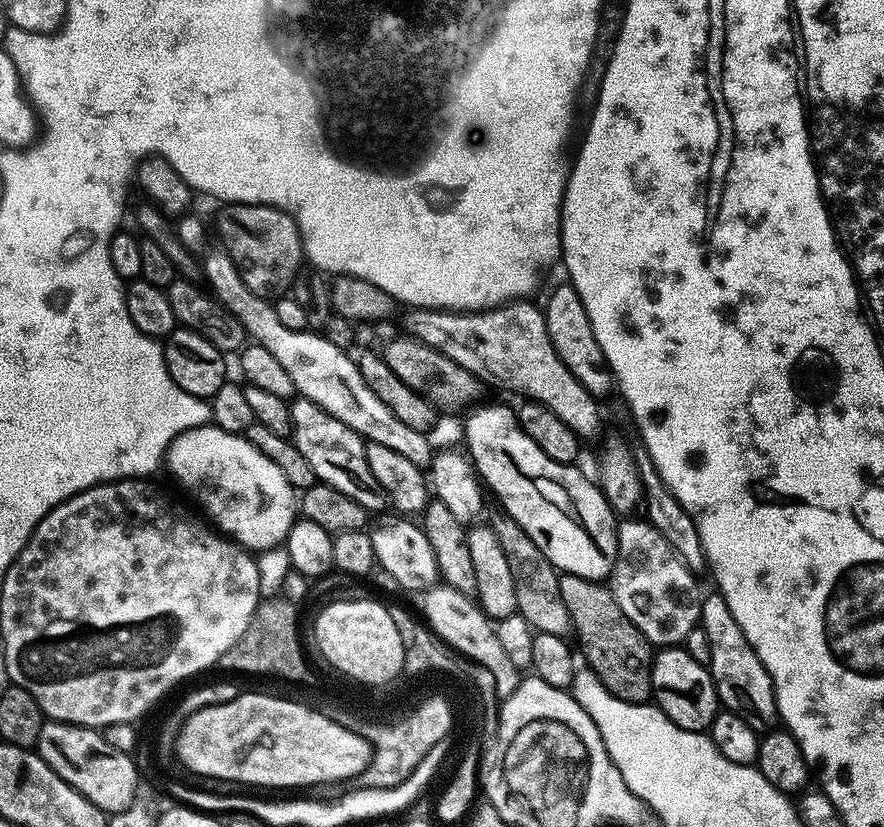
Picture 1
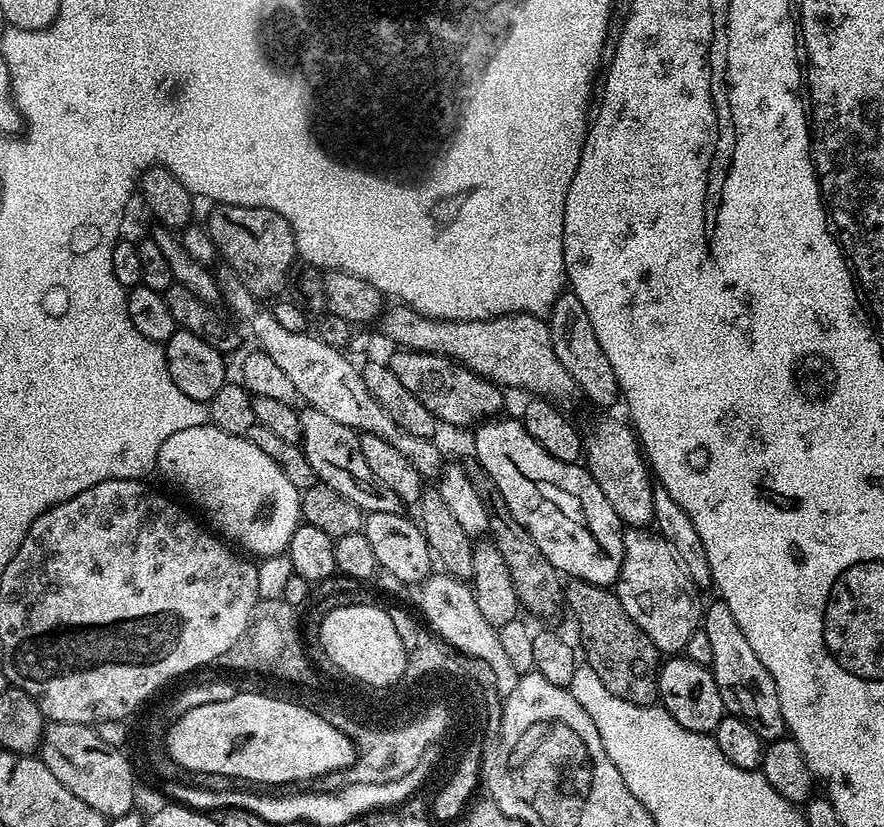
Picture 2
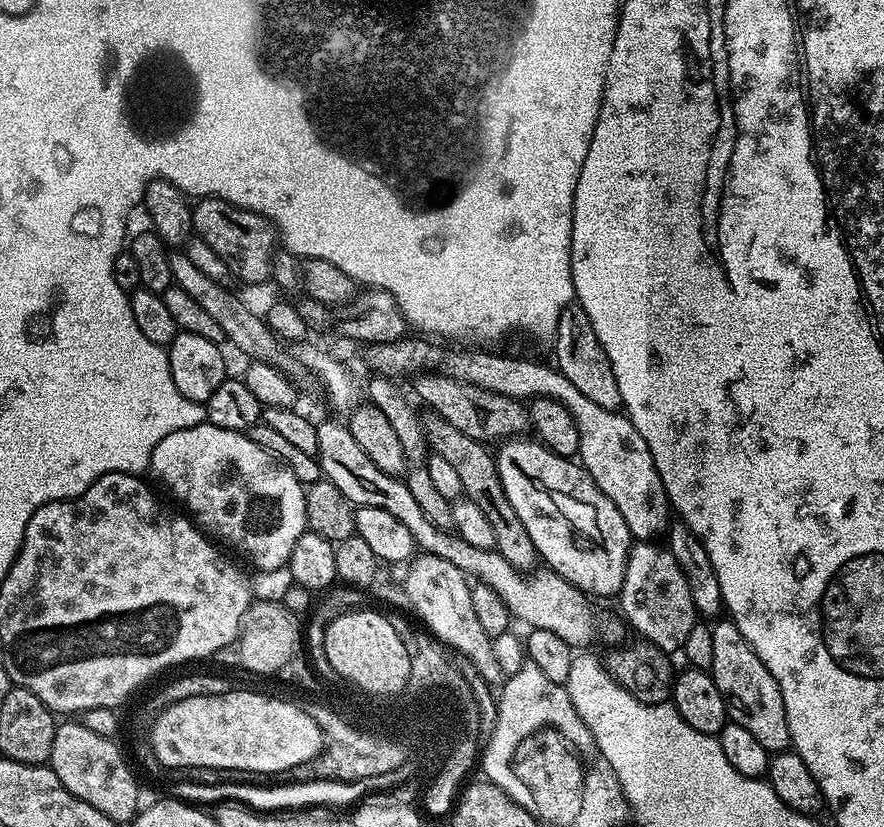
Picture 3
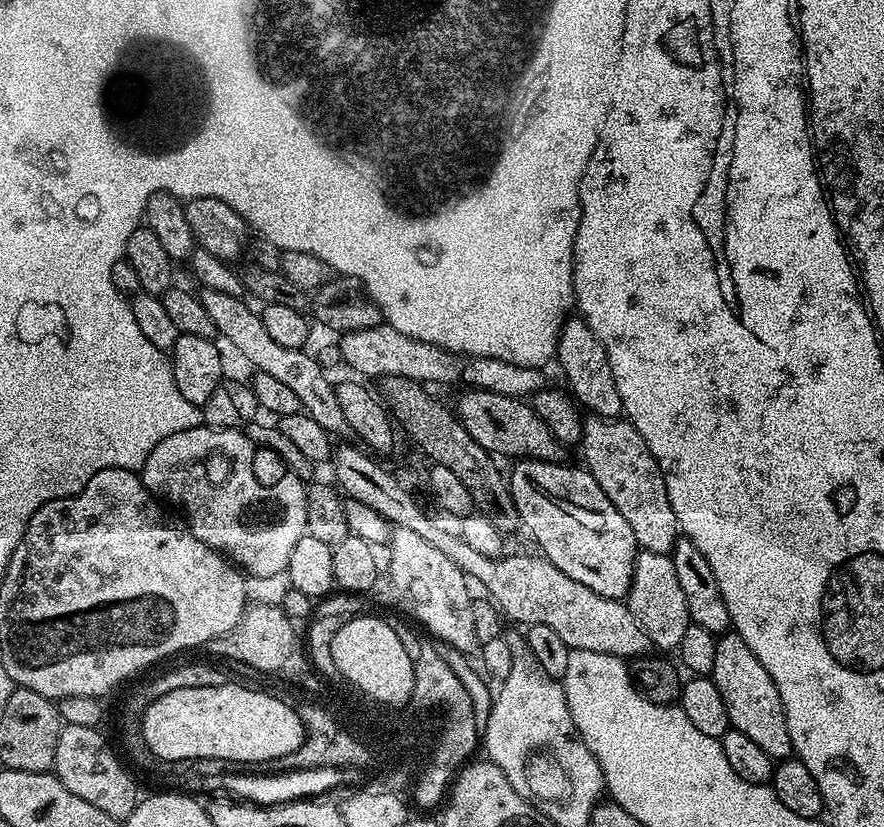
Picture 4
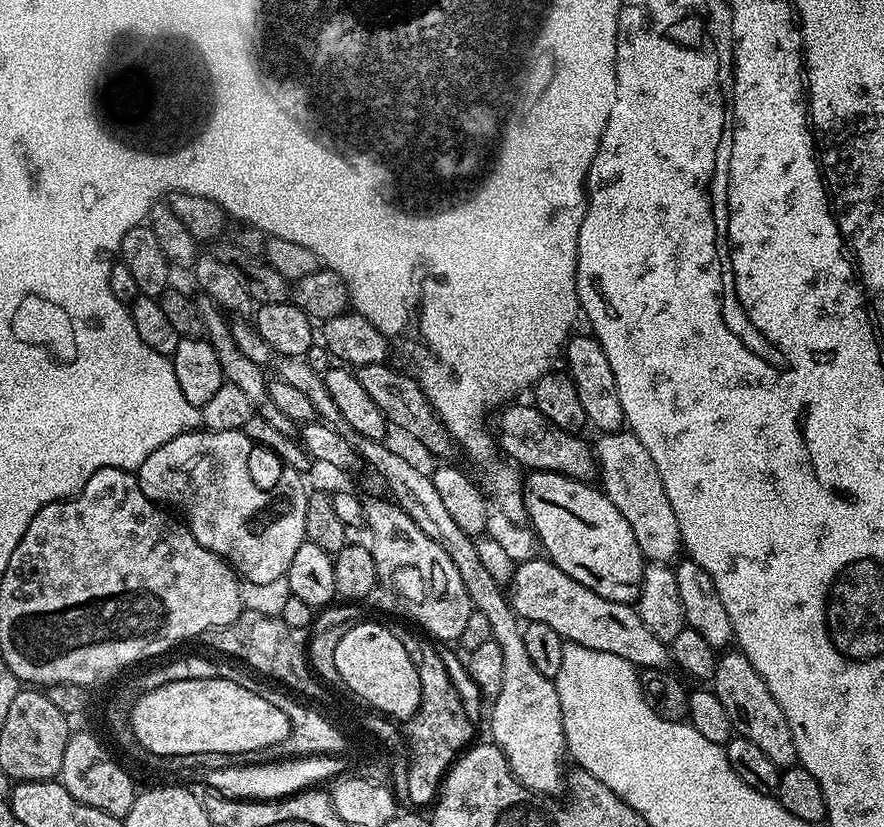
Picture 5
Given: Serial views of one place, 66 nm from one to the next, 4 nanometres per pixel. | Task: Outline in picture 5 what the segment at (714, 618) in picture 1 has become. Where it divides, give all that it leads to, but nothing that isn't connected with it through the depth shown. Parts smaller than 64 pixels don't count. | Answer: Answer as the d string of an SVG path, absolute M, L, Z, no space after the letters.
M739 650L725 651L717 659L716 673L710 682L710 688L715 692L718 702L722 702L723 708L726 709L735 735L754 742L754 746L764 751L770 757L770 762L774 762L774 766L781 770L791 768L797 763L794 734L790 734L790 722L786 722L782 706L774 702L770 686L766 686L758 670L750 666L750 658L746 658Z

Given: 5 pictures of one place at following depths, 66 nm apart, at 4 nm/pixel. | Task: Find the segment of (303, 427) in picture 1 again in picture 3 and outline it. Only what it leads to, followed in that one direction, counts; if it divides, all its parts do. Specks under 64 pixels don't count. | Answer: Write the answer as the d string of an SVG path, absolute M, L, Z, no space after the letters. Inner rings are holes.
M336 420L319 421L316 424L316 460L320 464L323 479L334 482L342 494L354 506L378 506L378 510L386 510L394 514L406 530L414 538L417 549L429 556L437 556L465 572L473 581L488 584L502 602L506 602L508 612L517 621L525 620L529 629L541 628L550 630L562 638L574 650L584 650L587 644L596 640L600 632L600 624L596 621L596 612L592 609L593 601L589 599L582 589L576 588L558 573L547 566L537 567L526 573L518 571L502 554L487 548L472 548L470 542L466 542L461 536L451 531L434 526L426 514L422 514L422 506L410 494L407 483L403 479L382 474L366 454L362 454L362 446L354 434L350 434L347 423ZM592 603L592 604L591 604Z

